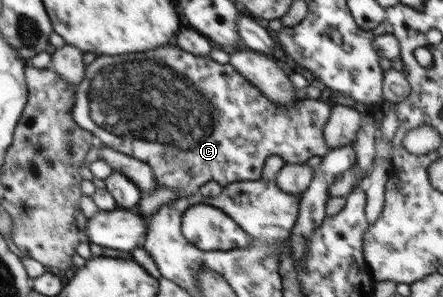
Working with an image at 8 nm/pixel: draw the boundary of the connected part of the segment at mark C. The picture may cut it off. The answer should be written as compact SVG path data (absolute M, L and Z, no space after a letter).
M170 44L165 48L157 48L147 53L123 54L123 56L99 55L92 64L86 67L84 78L76 87L76 101L73 106L72 117L80 128L87 130L93 134L98 143L112 148L113 150L125 153L139 160L149 160L146 162L155 174L156 182L161 187L167 186L178 190L181 197L189 197L199 193L199 188L209 180L218 181L218 183L226 188L234 182L243 182L261 179L261 171L267 160L272 154L280 156L286 164L305 163L312 156L324 157L331 148L327 147L323 135L330 110L333 103L324 99L308 99L295 101L290 105L276 105L269 100L265 94L261 92L253 83L250 83L239 72L234 71L234 67L228 64L218 64L214 62L210 56L195 56L193 54L181 50L177 45Z

